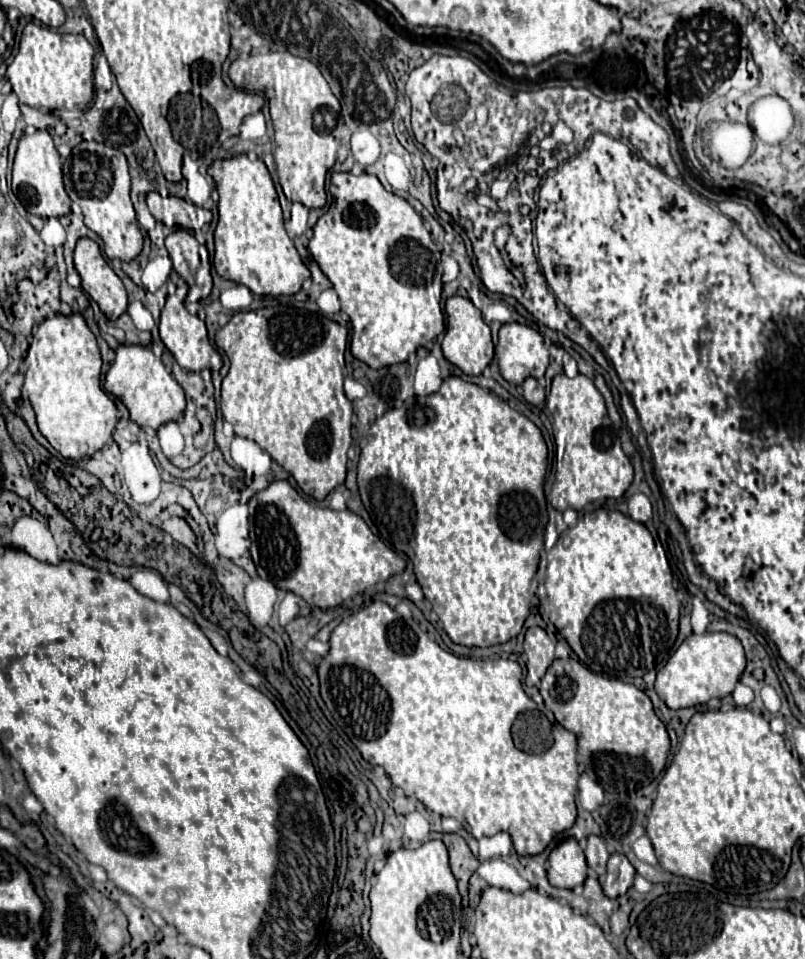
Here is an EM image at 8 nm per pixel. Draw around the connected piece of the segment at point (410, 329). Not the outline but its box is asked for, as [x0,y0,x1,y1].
[309,173,445,369]

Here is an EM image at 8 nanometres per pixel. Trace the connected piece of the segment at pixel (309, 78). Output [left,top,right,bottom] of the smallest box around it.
[252,53,341,209]

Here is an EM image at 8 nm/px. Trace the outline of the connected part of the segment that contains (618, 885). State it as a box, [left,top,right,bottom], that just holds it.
[603,853,635,899]

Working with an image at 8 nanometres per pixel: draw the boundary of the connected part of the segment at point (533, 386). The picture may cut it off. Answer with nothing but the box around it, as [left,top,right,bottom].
[523,377,545,405]

